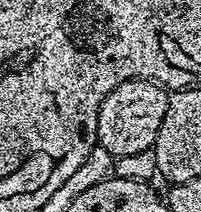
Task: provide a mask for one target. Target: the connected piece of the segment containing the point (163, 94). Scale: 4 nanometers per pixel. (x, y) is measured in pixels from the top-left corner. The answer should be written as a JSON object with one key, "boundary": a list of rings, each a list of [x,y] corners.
{"boundary":[[[123,79],[98,109],[98,133],[96,142],[111,155],[142,153],[156,146],[156,134],[162,125],[162,117],[168,108],[169,92],[150,79]]]}

